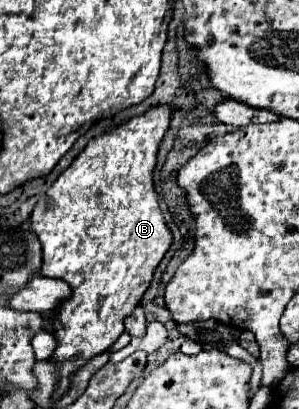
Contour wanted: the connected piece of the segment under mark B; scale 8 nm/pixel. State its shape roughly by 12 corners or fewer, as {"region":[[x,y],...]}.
{"region":[[175,108],[89,140],[31,214],[61,390],[173,244],[153,186]]}

